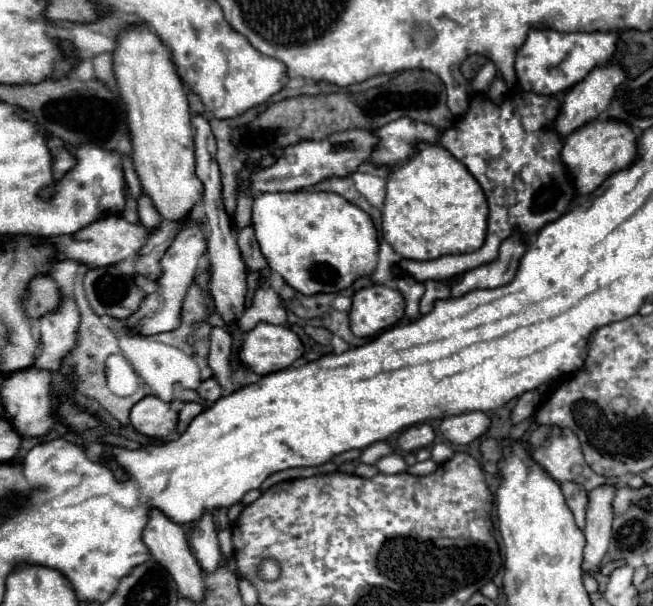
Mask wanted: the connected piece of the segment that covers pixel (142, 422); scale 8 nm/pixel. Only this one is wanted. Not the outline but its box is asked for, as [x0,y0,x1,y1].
[131,396,177,438]

